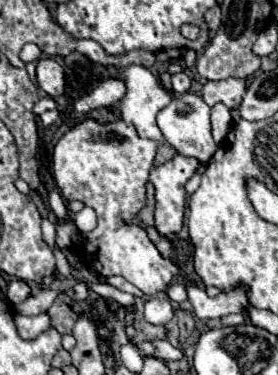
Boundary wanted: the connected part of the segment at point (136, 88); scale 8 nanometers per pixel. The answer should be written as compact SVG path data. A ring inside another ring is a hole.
M141 65L117 69L117 73L107 77L119 77L127 85L125 97L113 105L121 111L121 117L125 121L131 121L141 137L153 139L157 143L165 141L155 117L163 107L167 107L171 95L159 85L159 79Z

